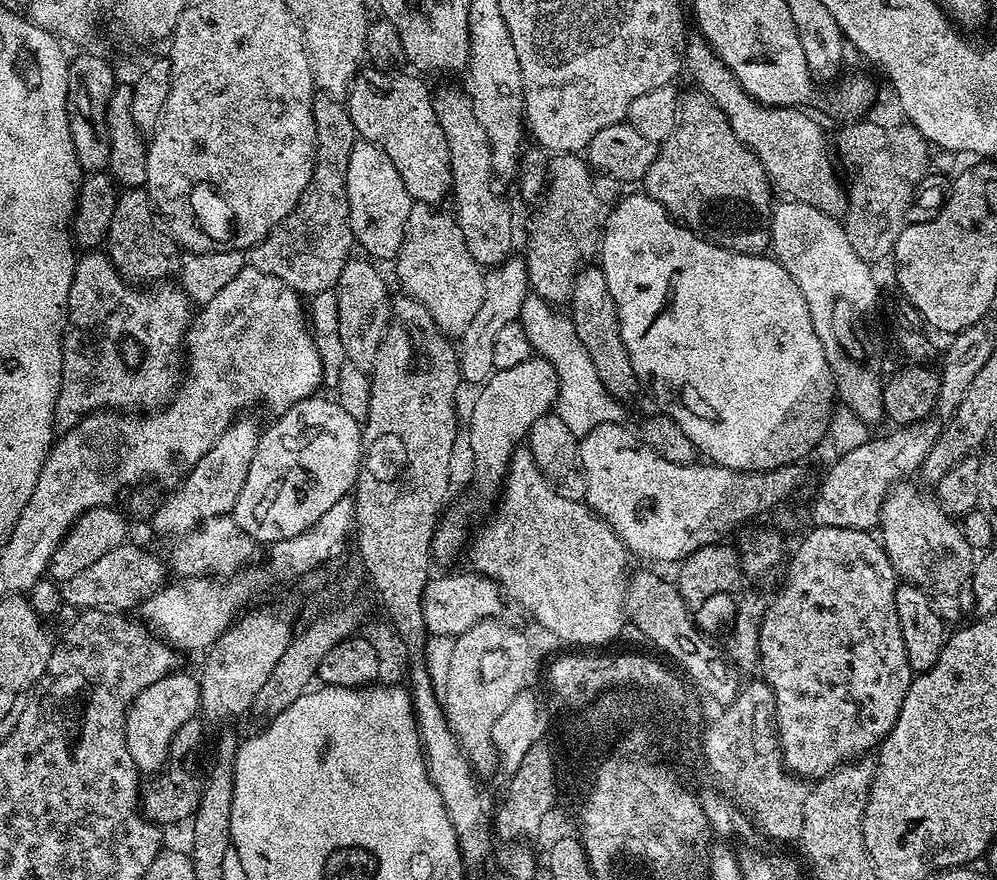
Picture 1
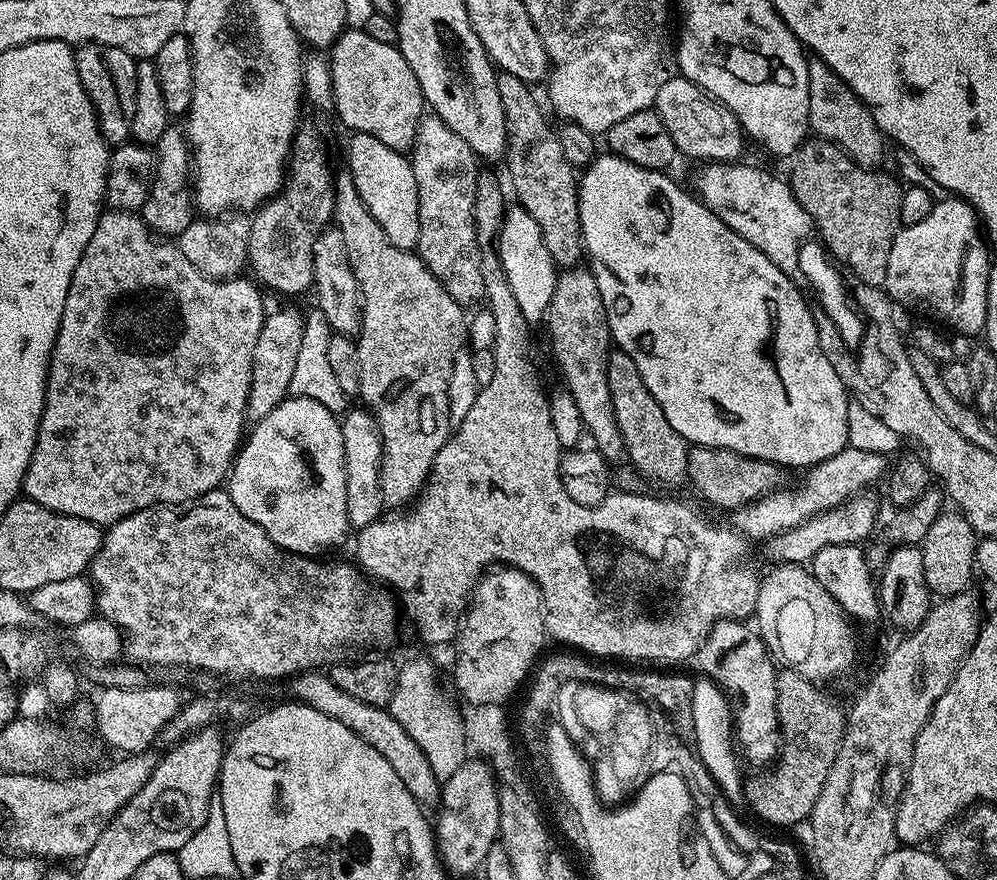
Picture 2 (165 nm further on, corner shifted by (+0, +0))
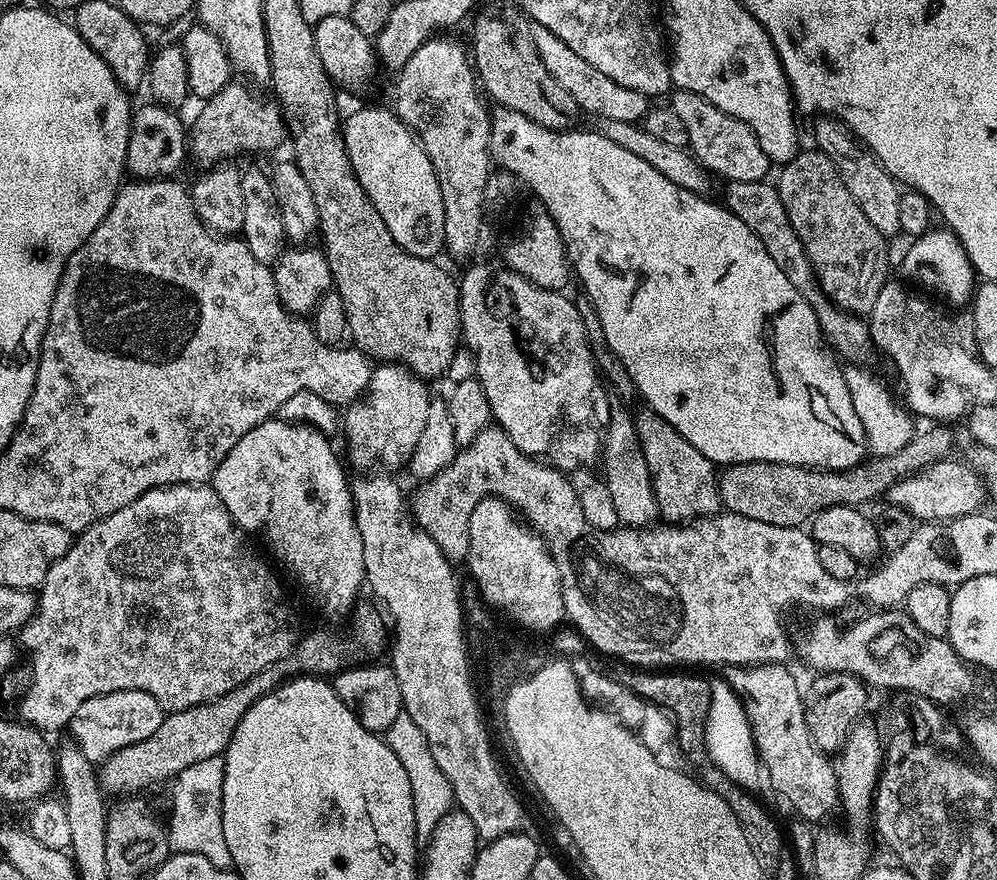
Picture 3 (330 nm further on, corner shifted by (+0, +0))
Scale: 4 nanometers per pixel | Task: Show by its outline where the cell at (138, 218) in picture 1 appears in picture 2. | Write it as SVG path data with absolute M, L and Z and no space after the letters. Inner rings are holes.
M176 126L168 127L154 146L154 155L156 171L152 173L152 189L142 209L142 215L153 233L164 238L178 238L194 219L194 192L190 187L192 153L187 135L181 129L179 132Z

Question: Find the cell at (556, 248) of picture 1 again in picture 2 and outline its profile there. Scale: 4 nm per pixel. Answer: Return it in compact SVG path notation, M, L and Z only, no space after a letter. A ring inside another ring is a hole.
M577 266L559 273L557 284L554 286L554 296L549 302L546 315L548 324L548 336L552 339L552 356L564 375L563 387L574 398L578 406L578 414L582 414L584 431L590 437L591 443L597 452L604 455L609 462L624 460L624 439L622 430L618 430L618 422L614 418L614 402L610 402L610 382L606 380L606 362L609 352L613 351L612 332L608 328L608 315L606 306L602 302L602 294L598 294L598 282L592 277L587 267Z

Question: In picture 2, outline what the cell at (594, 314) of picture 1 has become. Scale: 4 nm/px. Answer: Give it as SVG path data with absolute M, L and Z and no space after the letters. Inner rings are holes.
M613 350L608 354L606 362L606 380L610 382L610 402L614 402L614 418L618 422L618 430L622 430L624 450L627 459L648 480L656 484L665 484L668 488L676 488L688 480L687 440L666 422L666 414L662 414L662 406L654 402L654 394L646 390L646 382L642 382L642 374L638 374L638 366L634 366L634 358L630 354Z

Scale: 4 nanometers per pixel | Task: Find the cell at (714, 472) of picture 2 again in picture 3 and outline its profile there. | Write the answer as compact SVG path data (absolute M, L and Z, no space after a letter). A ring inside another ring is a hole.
M936 422L912 436L898 454L865 459L863 464L844 472L829 472L823 468L803 468L790 463L752 462L727 465L717 479L721 505L730 512L742 514L758 522L798 528L807 525L813 516L830 506L864 506L867 500L887 493L892 484L904 476L931 464L949 459L954 452L954 432L951 427Z

